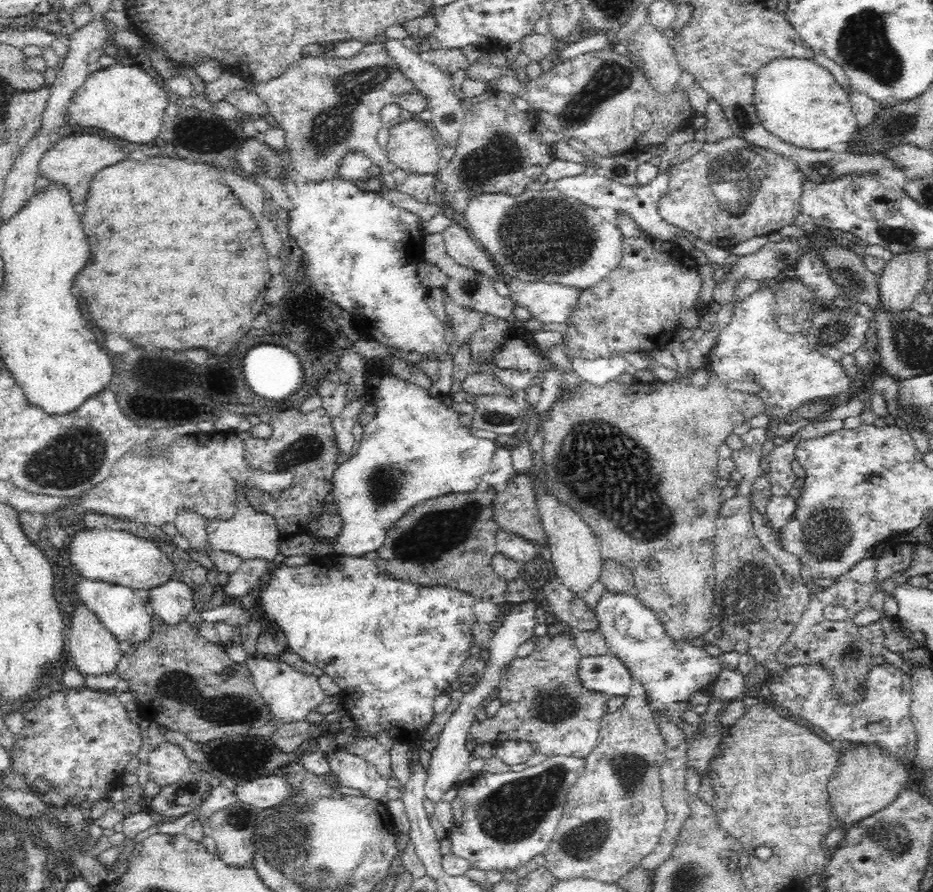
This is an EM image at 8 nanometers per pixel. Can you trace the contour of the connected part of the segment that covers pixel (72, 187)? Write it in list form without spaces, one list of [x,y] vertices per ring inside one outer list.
[[[90,133],[69,135],[60,139],[42,155],[37,176],[38,178],[46,178],[46,180],[50,180],[52,185],[61,186],[67,190],[73,205],[84,204],[93,176],[99,170],[112,166],[125,158],[126,152],[106,137]]]

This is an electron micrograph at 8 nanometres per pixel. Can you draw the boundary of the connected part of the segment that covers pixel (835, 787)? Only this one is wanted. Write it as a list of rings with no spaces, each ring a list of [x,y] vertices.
[[[859,743],[853,750],[843,747],[846,752],[840,757],[840,766],[836,767],[836,772],[832,774],[830,782],[827,782],[828,794],[830,794],[830,804],[834,814],[846,822],[846,824],[856,824],[868,815],[888,806],[901,790],[908,786],[908,770],[901,760],[886,754],[886,751],[879,746]]]

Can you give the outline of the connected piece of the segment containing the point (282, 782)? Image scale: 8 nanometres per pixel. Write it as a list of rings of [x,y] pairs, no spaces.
[[[281,773],[257,776],[252,780],[236,782],[234,796],[237,800],[252,805],[256,810],[277,805],[288,797],[293,787]]]

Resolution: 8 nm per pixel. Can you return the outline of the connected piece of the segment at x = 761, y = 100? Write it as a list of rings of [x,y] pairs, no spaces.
[[[778,57],[756,70],[753,101],[760,124],[781,141],[807,150],[848,151],[858,123],[848,93],[811,58]]]

